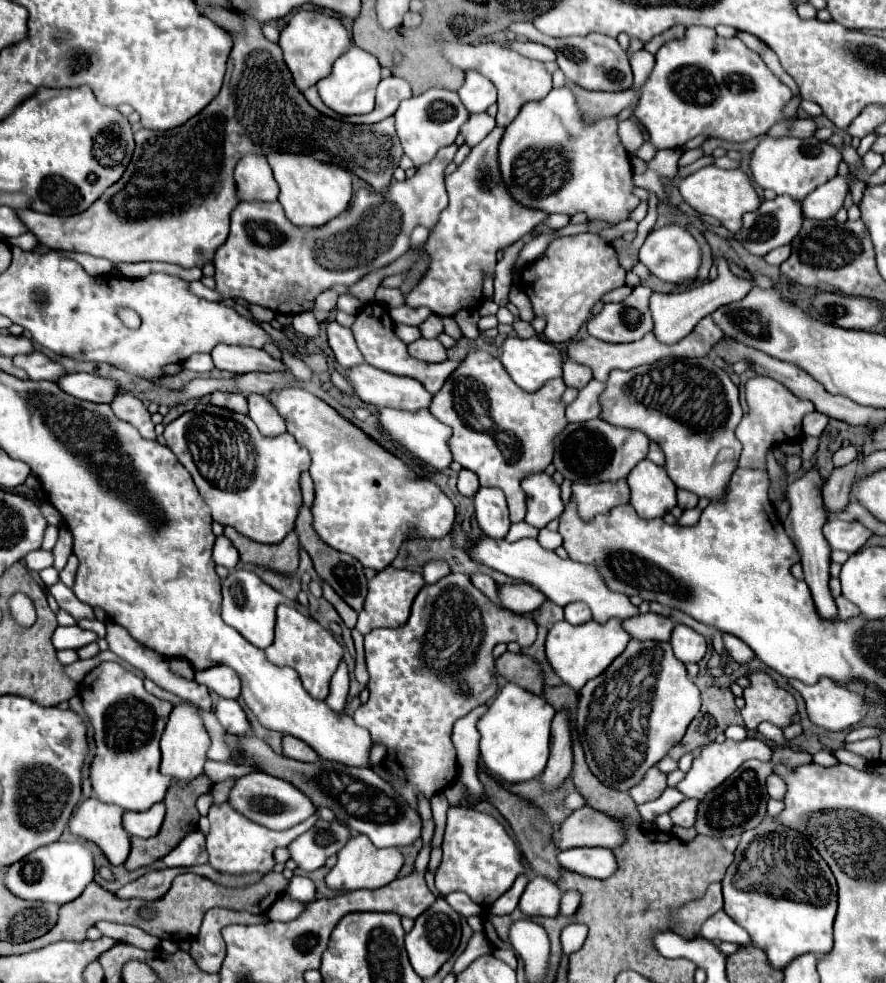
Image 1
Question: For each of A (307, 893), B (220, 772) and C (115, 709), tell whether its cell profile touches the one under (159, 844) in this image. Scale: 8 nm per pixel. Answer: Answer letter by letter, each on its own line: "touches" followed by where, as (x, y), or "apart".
A: apart
B: touches (208, 778)
C: touches (166, 792)

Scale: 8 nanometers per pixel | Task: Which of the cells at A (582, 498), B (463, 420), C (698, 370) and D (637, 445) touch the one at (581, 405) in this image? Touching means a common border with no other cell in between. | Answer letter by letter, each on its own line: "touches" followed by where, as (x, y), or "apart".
A: apart
B: touches (564, 413)
C: touches (598, 399)
D: touches (583, 421)

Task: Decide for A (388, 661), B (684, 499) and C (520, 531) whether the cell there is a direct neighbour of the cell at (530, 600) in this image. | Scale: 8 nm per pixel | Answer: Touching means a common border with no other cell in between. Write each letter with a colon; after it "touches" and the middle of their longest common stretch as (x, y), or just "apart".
A: touches (511, 611)
B: apart
C: apart

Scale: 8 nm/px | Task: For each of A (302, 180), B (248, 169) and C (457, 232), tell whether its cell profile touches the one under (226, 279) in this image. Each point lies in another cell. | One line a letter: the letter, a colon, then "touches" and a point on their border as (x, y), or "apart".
A: touches (310, 226)
B: touches (257, 201)
C: touches (447, 203)

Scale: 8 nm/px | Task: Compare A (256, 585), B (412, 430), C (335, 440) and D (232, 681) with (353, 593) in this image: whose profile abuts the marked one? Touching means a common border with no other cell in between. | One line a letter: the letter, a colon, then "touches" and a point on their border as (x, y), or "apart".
A: apart
B: apart
C: touches (329, 545)
D: apart

